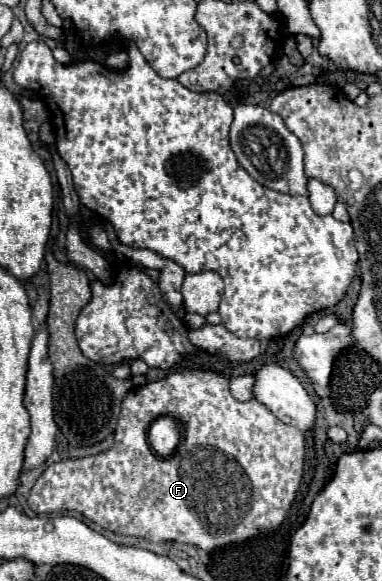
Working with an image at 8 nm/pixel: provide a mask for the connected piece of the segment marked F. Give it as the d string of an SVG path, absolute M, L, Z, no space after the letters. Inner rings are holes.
M175 370L171 374L167 374L163 380L159 382L151 382L145 384L137 390L131 390L123 404L121 404L121 414L119 414L119 422L115 428L115 444L111 450L91 456L91 458L81 458L81 460L61 460L57 464L51 464L35 482L31 494L29 494L29 508L37 514L45 514L45 512L61 512L61 510L75 510L81 512L85 518L89 518L91 522L99 524L105 530L111 530L115 534L129 534L129 536L141 536L151 543L176 542L197 546L201 551L213 552L215 548L219 548L221 544L235 544L241 542L249 536L255 536L257 532L263 530L273 530L279 528L281 522L285 520L291 502L295 498L295 492L299 488L301 476L303 476L303 462L305 462L305 446L303 446L303 432L295 426L287 426L283 424L279 418L275 418L263 404L251 400L251 402L237 402L231 394L229 394L229 380L225 380L223 376L215 376L213 372L201 372L201 370ZM157 416L177 416L183 424L185 424L185 440L179 448L179 452L171 458L157 458L147 442L147 428L149 424L157 418Z

